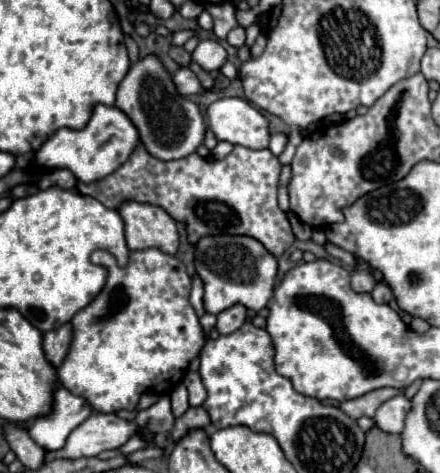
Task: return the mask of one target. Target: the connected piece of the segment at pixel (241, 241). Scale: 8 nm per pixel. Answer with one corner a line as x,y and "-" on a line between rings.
213,234
203,236
195,244
195,270
203,280
203,306
209,314
219,314
233,304
245,304
249,310
259,312
273,296
277,276
277,260
265,246
251,236

